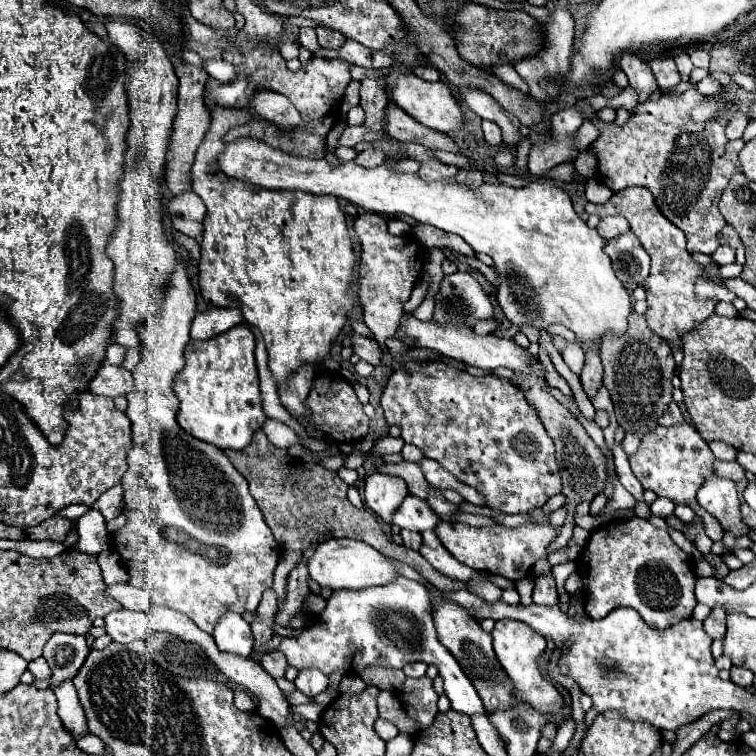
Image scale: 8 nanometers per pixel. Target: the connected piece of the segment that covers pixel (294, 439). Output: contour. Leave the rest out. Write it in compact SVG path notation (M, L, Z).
M268 418L268 420L264 422L262 430L266 432L268 440L270 440L274 446L280 446L280 448L290 448L290 446L294 446L294 444L300 442L300 436L298 436L292 428L288 428L286 424L282 424L282 422L278 422L278 420L270 420L270 418Z

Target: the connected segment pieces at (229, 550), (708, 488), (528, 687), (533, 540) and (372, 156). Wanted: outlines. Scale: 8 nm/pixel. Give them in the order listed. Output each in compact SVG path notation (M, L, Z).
M176 254L176 266L166 282L166 294L162 308L150 316L136 330L142 338L144 352L134 372L136 392L130 392L126 416L132 422L134 446L128 452L128 470L122 478L124 486L124 516L128 522L112 534L114 550L122 556L130 574L130 584L144 588L150 596L150 604L168 606L186 614L200 630L212 634L214 624L222 612L254 612L262 598L262 592L272 586L274 568L278 564L278 548L270 528L256 500L248 492L248 482L230 464L224 452L208 442L196 440L186 434L178 422L178 398L172 392L172 380L184 366L184 348L190 340L188 328L196 316L196 292L190 284L186 266Z
M712 476L698 490L696 500L734 538L746 536L750 532L750 528L742 522L742 516L740 516L740 500L738 500L736 486L734 486L732 480L722 480L718 476Z
M510 618L498 620L494 630L490 632L490 636L492 636L492 642L494 642L496 658L502 664L502 668L506 670L506 674L512 678L514 690L522 700L530 702L532 708L542 712L542 714L550 712L554 704L562 702L560 692L546 678L542 678L542 674L538 672L538 666L536 666L536 658L546 650L544 636L534 632L528 624L522 624L518 620L510 620Z
M536 508L532 512L536 522L524 524L520 528L506 528L506 526L494 526L494 528L474 528L464 522L440 522L434 532L442 540L444 548L462 564L488 574L500 574L512 582L518 582L526 578L532 564L546 556L548 544L558 536L558 530L548 524L548 516L542 508Z
M364 150L356 156L356 164L360 164L362 168L376 168L380 166L382 162L386 160L386 154L384 152L378 152L378 150Z

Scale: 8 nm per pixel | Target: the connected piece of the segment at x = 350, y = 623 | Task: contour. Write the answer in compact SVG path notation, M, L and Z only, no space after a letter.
M400 576L398 580L386 584L386 586L372 586L364 590L334 590L332 596L328 598L326 608L320 612L318 620L310 626L300 630L298 636L284 636L278 646L280 652L286 654L288 664L294 666L296 670L306 670L306 668L316 668L322 670L326 676L340 672L340 674L360 674L368 666L384 666L384 668L404 668L410 662L424 662L424 664L434 664L444 680L444 694L448 696L452 708L462 714L476 714L476 712L486 712L482 706L480 696L476 694L474 686L462 672L460 664L456 658L440 644L436 636L436 628L432 622L432 602L426 586L408 580Z

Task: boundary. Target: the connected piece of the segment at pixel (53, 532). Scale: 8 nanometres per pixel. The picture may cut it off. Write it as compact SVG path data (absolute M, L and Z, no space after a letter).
M52 516L50 520L44 520L44 524L34 526L28 532L30 540L54 540L54 542L64 542L68 532L74 528L74 522L62 516Z

